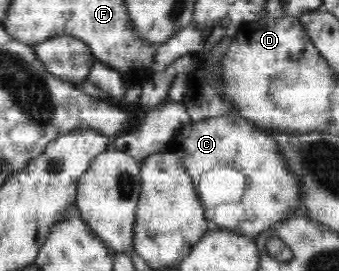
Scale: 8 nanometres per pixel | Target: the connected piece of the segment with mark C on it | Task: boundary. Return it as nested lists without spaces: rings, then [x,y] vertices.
[[[239,115],[225,117],[205,117],[201,121],[189,123],[175,134],[166,151],[174,152],[182,159],[193,183],[201,179],[203,173],[213,171],[217,165],[231,165],[241,171],[247,179],[243,199],[229,207],[206,209],[206,218],[221,230],[233,231],[254,239],[267,228],[273,227],[286,217],[303,213],[301,209],[299,179],[285,166],[283,154],[279,154],[279,143],[264,130]]]

